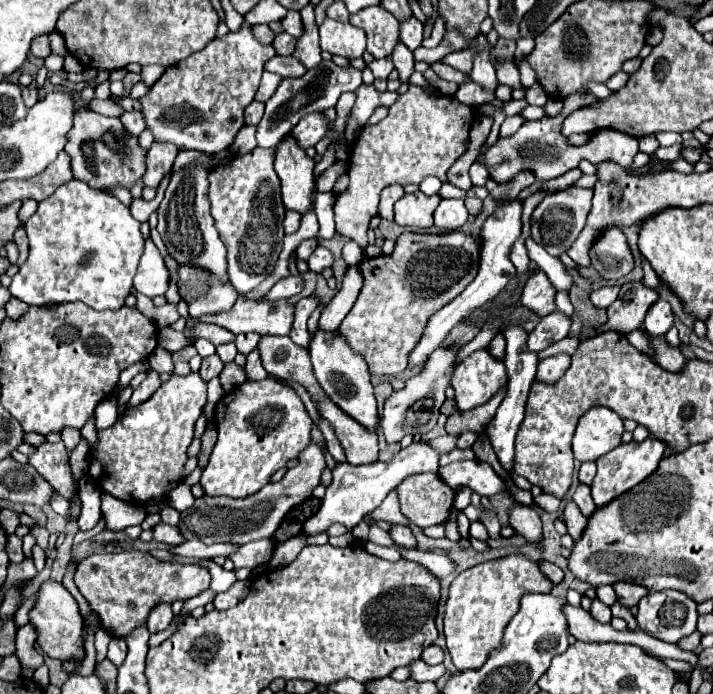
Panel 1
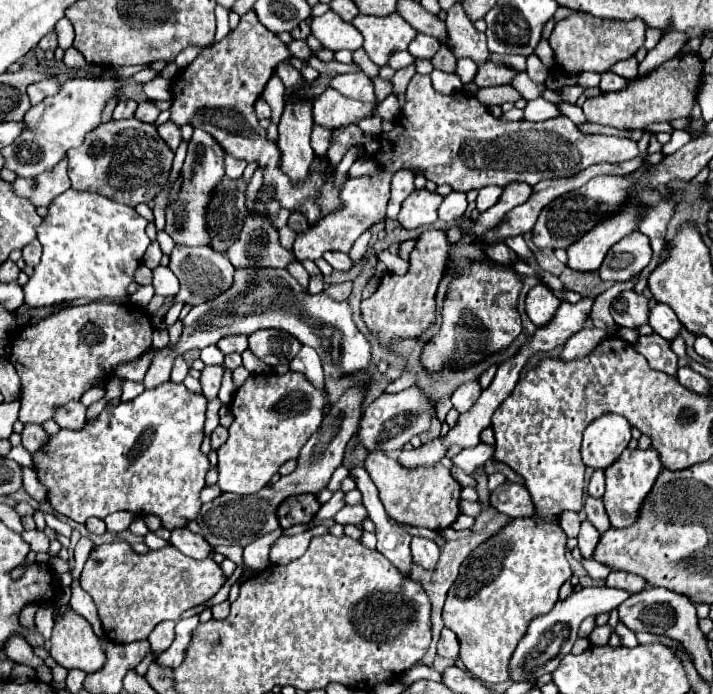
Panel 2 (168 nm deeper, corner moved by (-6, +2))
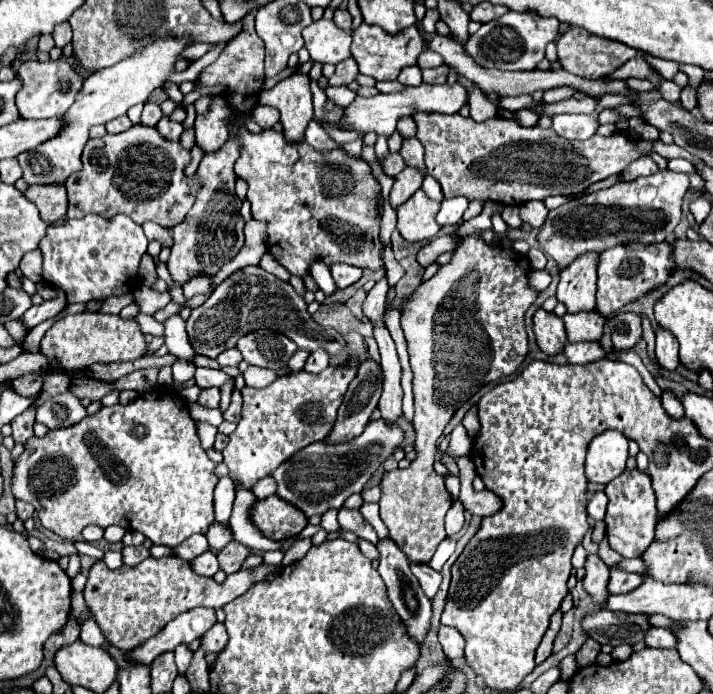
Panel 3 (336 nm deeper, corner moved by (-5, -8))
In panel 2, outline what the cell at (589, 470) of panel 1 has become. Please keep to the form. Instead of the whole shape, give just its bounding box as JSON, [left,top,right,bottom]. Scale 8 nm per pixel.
[588,470,604,498]

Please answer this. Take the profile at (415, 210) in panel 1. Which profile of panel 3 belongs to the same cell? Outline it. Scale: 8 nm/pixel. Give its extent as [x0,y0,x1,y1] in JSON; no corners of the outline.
[397,190,441,242]

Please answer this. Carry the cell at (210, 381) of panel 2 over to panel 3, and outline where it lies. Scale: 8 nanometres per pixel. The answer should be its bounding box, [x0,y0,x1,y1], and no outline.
[199,388,219,408]

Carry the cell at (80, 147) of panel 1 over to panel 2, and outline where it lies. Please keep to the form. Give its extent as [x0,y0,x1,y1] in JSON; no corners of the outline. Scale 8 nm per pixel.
[68,118,174,206]

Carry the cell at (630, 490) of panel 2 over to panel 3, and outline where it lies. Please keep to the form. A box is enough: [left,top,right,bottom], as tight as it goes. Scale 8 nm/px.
[605,468,657,558]

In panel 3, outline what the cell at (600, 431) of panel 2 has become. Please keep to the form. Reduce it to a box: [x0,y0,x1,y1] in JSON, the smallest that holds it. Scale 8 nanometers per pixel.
[587,430,627,484]

